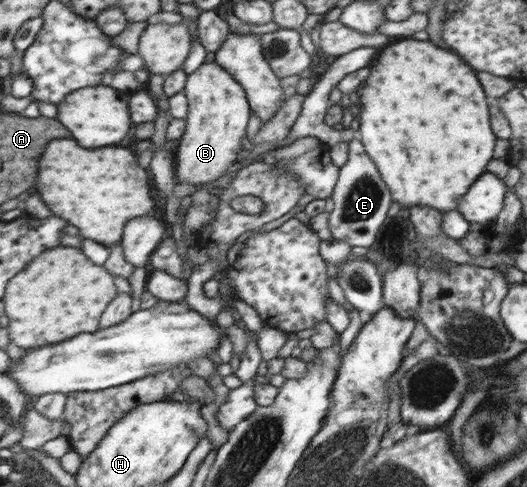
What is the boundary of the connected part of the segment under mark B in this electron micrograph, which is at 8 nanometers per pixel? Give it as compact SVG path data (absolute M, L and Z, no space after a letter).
M203 62L201 66L192 72L192 74L186 76L186 82L182 88L182 92L184 95L186 95L187 100L187 113L184 118L184 132L180 135L180 138L178 139L178 145L174 147L173 150L173 158L174 158L174 164L173 164L173 174L176 174L176 178L178 178L178 181L176 181L175 184L190 184L190 186L194 186L194 190L202 190L207 192L212 192L212 182L216 182L214 178L220 178L220 176L224 176L224 172L236 162L236 156L238 156L238 152L242 150L242 138L244 138L244 134L246 134L246 122L248 122L248 114L250 114L251 110L248 110L248 104L246 104L246 96L245 96L245 90L242 88L240 84L236 80L234 80L232 77L229 76L228 73L225 72L224 69L220 69L215 62L208 63Z

